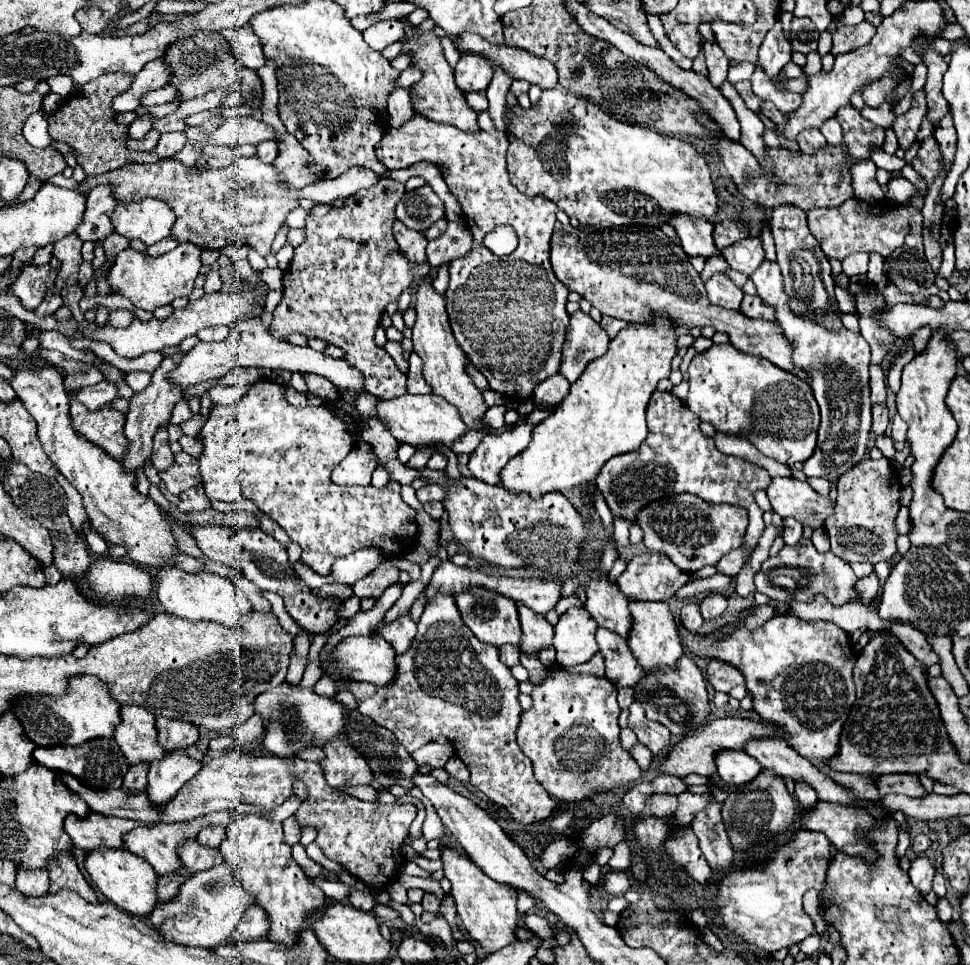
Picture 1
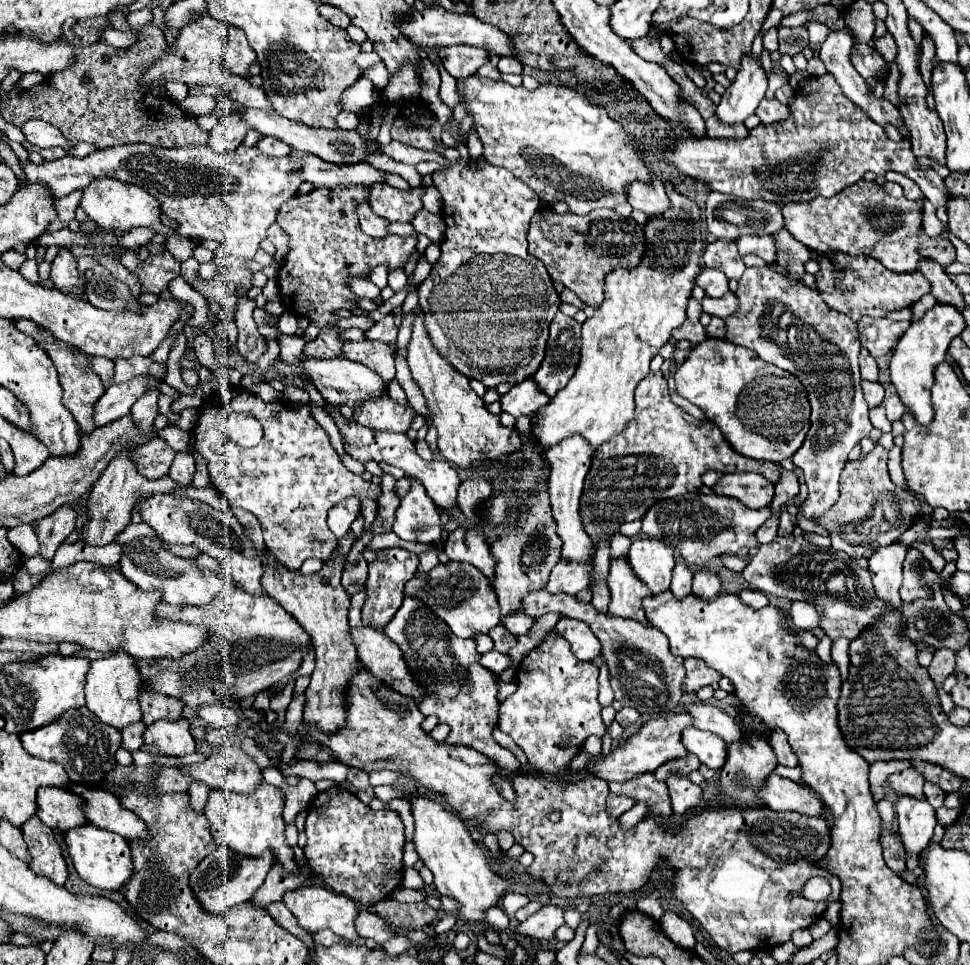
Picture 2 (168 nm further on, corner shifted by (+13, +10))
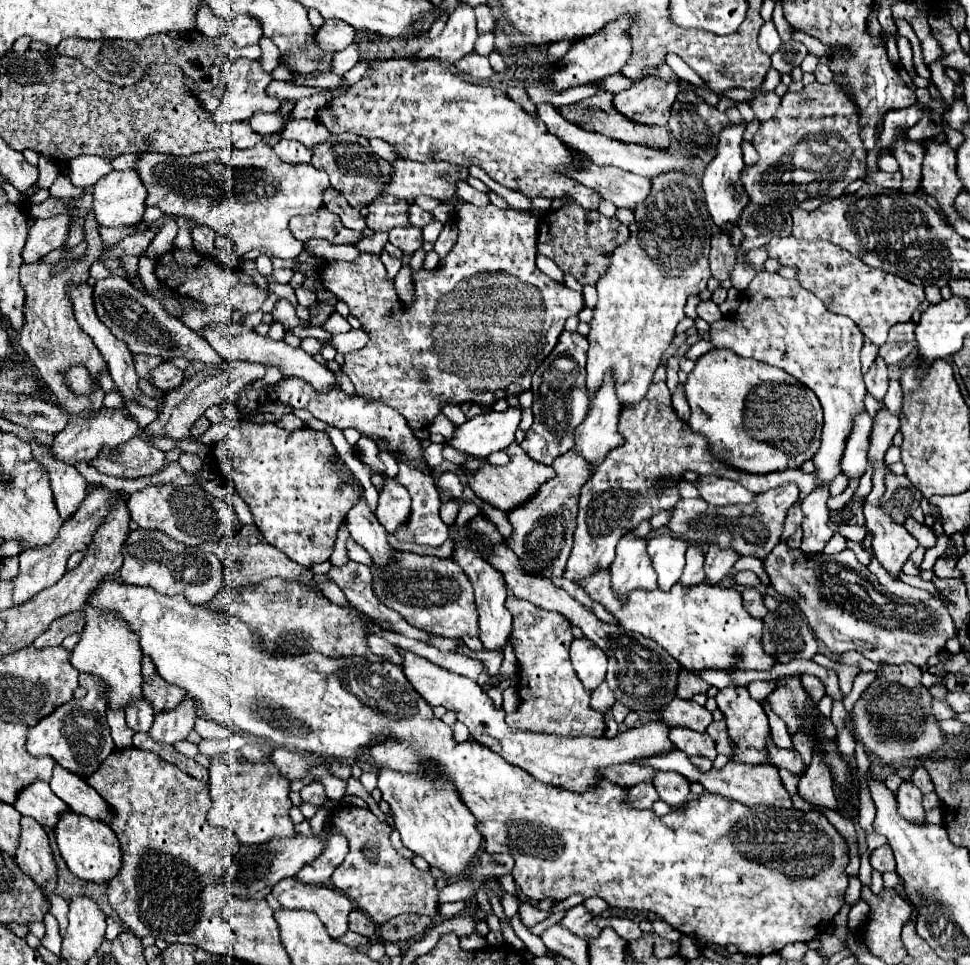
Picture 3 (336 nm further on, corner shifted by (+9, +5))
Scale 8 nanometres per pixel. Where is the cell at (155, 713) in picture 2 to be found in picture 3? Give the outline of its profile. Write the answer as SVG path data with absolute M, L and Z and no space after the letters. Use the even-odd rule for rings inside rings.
M142 658L142 660L144 660L142 662L144 698L152 704L154 712L174 710L186 698L186 692L178 690L178 686L170 686L168 682L162 682L162 678L158 678L158 672L154 670L154 664L150 662L150 658Z

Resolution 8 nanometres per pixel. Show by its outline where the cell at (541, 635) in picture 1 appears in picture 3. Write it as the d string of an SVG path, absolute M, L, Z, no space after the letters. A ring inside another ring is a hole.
M574 450L558 456L552 464L556 476L544 482L536 494L524 504L510 510L508 522L512 524L512 534L506 538L506 546L518 554L522 568L528 574L540 578L560 578L566 566L566 560L572 550L572 538L576 528L578 514L578 490L588 480L586 478L586 462L574 454Z

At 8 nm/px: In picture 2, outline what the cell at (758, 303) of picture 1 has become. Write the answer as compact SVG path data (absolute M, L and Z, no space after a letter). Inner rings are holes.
M730 291L724 297L720 297L720 299L712 299L708 295L702 299L702 311L708 313L708 315L712 315L712 317L716 315L720 319L726 319L736 309L738 309L738 301L736 301L736 295L730 293Z

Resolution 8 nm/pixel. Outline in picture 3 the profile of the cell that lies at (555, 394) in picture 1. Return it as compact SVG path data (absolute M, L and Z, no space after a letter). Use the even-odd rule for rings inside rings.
M510 406L504 412L488 412L482 416L474 416L466 420L462 426L456 428L454 438L448 442L456 450L474 454L474 456L488 456L506 448L514 442L514 432L522 420L522 408Z

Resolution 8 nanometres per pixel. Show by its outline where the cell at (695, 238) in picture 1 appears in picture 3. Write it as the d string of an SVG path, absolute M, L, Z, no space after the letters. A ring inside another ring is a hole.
M592 164L582 170L566 170L566 174L582 182L584 186L598 190L604 200L610 200L618 208L628 210L636 210L636 206L648 198L652 188L650 178L642 178L614 166Z

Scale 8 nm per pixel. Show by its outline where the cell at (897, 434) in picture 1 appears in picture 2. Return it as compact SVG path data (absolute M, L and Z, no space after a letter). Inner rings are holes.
M890 395L890 397L884 401L884 407L886 407L888 421L898 421L898 419L902 417L902 413L906 411L906 407L902 405L902 401L900 401L896 395Z

